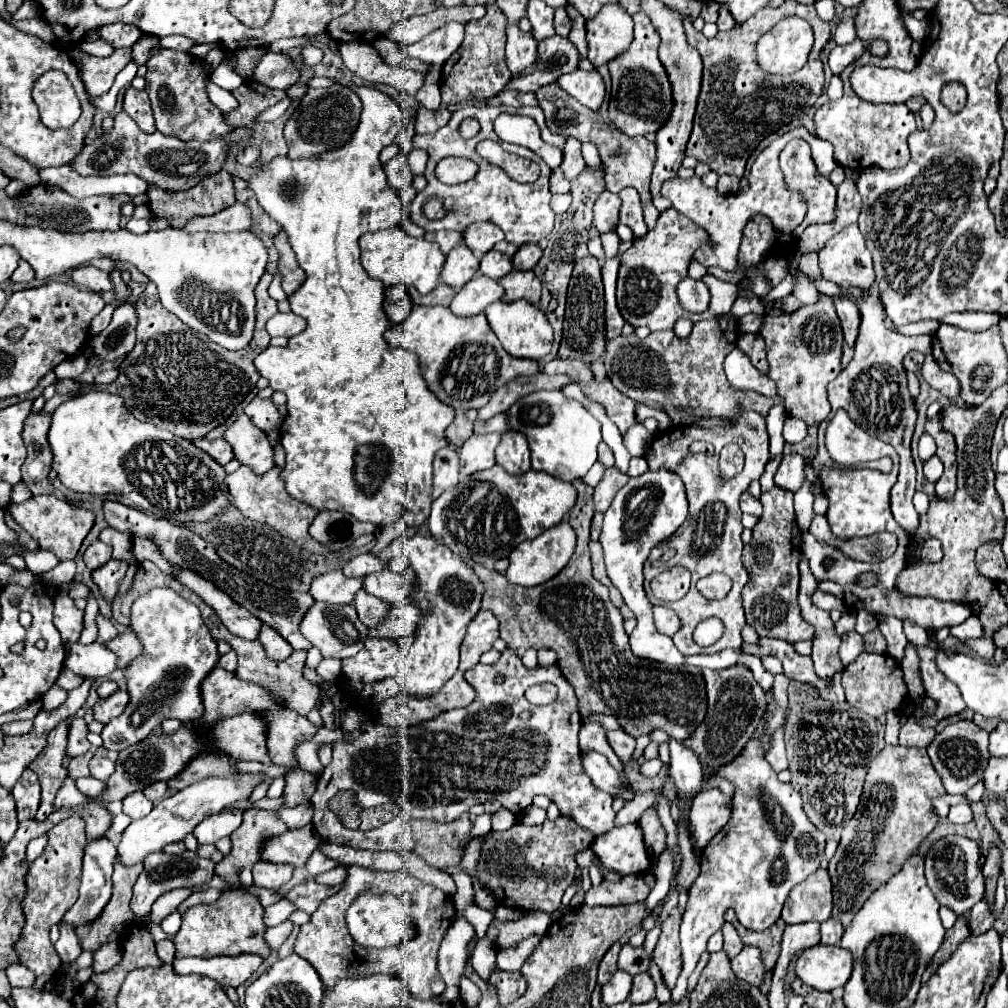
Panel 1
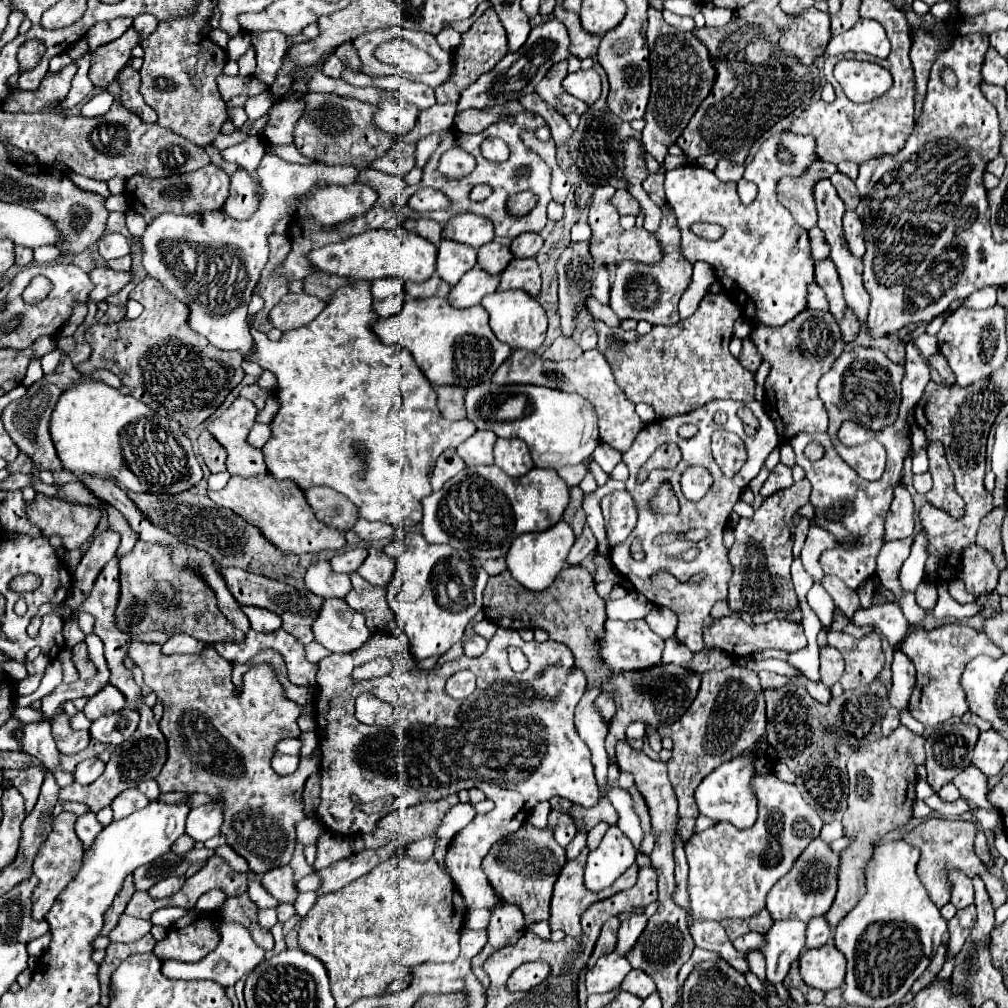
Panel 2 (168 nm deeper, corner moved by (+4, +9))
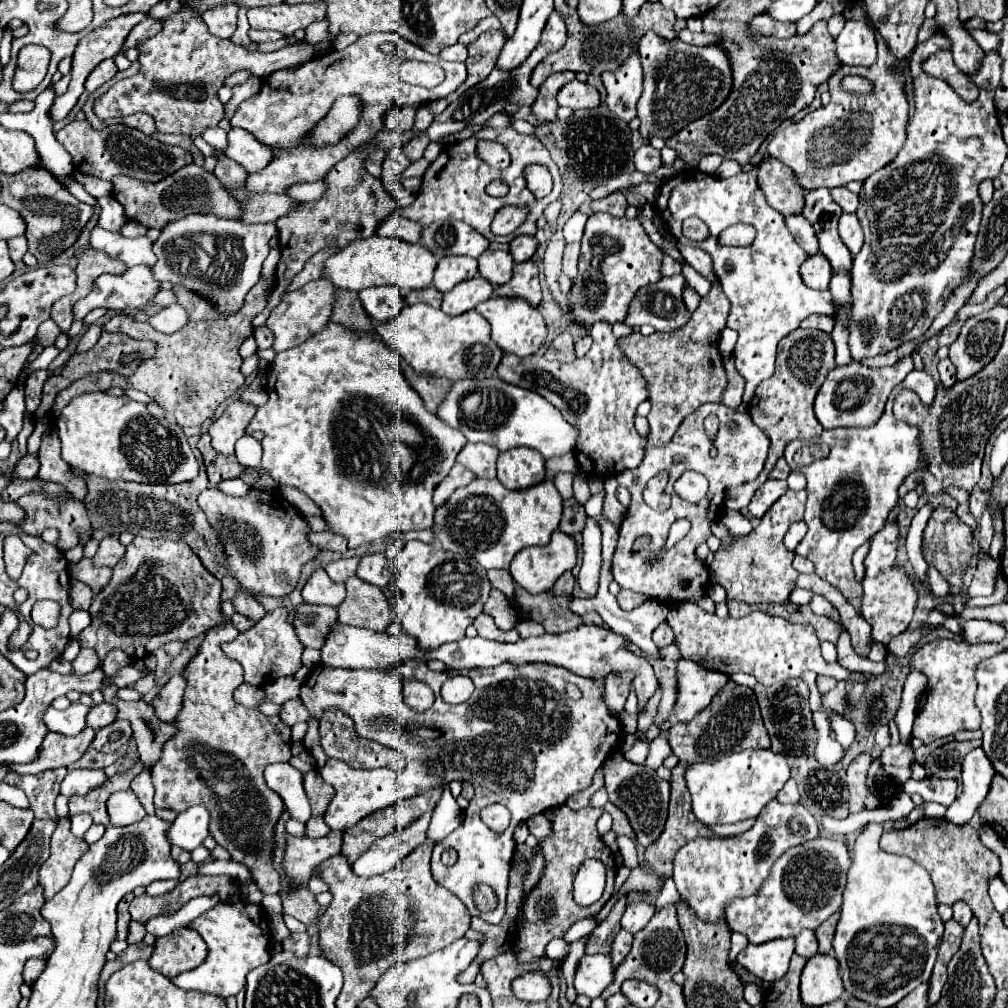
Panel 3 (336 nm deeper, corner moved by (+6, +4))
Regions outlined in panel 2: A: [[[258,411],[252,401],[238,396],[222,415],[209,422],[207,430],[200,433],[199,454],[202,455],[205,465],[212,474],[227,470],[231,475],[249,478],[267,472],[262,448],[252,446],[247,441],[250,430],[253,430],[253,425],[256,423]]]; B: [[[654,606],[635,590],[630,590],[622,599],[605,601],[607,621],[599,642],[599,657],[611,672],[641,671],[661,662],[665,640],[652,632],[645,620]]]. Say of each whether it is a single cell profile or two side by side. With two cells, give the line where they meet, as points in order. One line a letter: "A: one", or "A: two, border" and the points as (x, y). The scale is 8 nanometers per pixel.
A: two, border (207, 429), (226, 451), (225, 465), (227, 469)
B: two, border (644, 618), (640, 617), (629, 620), (607, 619)

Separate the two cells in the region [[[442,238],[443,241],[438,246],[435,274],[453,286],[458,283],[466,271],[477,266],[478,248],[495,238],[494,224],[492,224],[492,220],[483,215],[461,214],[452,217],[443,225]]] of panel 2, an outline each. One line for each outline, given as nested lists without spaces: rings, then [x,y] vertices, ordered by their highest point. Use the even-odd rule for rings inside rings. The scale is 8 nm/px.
[[[461,214],[452,217],[443,225],[442,238],[459,241],[478,250],[482,245],[494,240],[494,224],[483,215]]]
[[[443,240],[438,246],[437,252],[437,274],[443,281],[447,281],[450,286],[456,285],[462,275],[477,266],[477,250],[470,245]]]

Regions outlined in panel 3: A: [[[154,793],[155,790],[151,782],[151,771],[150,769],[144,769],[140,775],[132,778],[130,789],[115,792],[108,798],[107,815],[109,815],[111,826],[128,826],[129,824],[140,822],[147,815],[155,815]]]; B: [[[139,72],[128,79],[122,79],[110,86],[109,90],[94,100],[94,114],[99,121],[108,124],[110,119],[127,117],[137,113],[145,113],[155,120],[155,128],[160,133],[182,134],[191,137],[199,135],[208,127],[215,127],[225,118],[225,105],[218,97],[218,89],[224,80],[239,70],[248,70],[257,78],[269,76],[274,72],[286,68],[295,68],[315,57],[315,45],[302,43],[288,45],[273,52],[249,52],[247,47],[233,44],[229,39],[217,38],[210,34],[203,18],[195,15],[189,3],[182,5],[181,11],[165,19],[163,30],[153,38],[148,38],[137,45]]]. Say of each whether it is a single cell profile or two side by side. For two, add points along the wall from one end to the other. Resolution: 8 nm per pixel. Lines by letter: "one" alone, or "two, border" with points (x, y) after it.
A: two, border (131, 788), (131, 791), (147, 814)
B: one

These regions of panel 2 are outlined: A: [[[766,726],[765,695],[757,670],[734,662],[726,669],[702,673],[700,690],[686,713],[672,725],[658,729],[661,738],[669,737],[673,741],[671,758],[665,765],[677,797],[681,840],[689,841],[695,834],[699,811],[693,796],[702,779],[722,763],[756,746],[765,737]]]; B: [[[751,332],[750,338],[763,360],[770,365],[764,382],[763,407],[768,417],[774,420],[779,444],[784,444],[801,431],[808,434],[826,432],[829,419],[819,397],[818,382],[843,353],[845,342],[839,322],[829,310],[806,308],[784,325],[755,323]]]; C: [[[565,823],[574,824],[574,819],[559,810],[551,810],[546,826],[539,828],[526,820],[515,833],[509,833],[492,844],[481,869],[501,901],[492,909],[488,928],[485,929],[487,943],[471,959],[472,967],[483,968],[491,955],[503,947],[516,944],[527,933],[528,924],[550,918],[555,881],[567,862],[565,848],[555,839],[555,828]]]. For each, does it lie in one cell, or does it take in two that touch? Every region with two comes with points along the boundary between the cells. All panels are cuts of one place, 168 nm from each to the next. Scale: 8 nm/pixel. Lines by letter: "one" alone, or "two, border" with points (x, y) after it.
A: one
B: one
C: two, border (501, 900), (503, 899), (515, 904), (522, 911), (527, 924)

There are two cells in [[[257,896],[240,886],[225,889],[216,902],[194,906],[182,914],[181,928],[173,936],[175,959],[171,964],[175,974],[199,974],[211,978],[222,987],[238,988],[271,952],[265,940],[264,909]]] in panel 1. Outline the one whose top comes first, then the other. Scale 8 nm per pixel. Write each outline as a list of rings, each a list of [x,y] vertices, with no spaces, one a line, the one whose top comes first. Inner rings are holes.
[[[240,886],[225,889],[216,902],[194,906],[182,914],[181,928],[173,936],[175,959],[186,957],[223,958],[237,954],[254,954],[265,959],[271,952],[265,940],[264,909],[257,896]]]
[[[245,953],[223,958],[186,957],[174,959],[171,966],[175,974],[199,974],[211,978],[222,987],[238,988],[250,979],[262,962],[263,959],[260,956]]]

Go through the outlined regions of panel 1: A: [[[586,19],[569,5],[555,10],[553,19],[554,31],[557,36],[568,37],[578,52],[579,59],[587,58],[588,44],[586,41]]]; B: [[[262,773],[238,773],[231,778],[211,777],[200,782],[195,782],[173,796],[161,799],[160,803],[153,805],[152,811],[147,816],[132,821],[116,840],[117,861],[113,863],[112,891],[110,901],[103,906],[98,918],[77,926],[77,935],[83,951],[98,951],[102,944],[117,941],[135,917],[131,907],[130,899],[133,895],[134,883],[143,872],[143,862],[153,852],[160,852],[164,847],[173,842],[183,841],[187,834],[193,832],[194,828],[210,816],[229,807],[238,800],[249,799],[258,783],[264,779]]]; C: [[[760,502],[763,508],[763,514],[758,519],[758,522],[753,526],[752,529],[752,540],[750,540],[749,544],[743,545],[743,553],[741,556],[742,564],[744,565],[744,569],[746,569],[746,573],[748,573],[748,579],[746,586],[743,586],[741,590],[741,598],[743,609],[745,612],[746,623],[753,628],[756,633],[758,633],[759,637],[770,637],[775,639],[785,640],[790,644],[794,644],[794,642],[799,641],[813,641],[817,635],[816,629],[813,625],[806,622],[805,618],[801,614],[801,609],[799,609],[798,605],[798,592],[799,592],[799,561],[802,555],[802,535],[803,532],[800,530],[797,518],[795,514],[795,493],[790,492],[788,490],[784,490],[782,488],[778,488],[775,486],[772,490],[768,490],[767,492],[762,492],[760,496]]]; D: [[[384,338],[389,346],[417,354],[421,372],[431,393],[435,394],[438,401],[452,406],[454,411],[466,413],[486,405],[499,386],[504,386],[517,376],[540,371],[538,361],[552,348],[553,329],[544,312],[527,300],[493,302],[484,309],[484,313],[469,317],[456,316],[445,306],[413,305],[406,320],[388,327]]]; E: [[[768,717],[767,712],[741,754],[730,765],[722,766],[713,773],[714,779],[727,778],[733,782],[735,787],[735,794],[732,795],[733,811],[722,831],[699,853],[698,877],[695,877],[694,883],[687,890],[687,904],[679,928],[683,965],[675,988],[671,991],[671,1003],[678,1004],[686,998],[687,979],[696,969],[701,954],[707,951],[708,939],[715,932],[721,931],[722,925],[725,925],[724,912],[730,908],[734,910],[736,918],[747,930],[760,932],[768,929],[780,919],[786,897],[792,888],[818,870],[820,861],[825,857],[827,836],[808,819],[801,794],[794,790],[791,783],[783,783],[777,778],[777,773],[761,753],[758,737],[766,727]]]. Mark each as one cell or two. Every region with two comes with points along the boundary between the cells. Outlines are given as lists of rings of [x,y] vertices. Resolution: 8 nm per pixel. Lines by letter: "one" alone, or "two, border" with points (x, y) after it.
A: two, border (565, 7), (571, 24), (568, 36)
B: two, border (118, 860), (120, 864), (128, 866), (138, 862), (142, 863)
C: one
D: two, border (483, 313), (497, 340), (511, 355), (537, 361)
E: one

